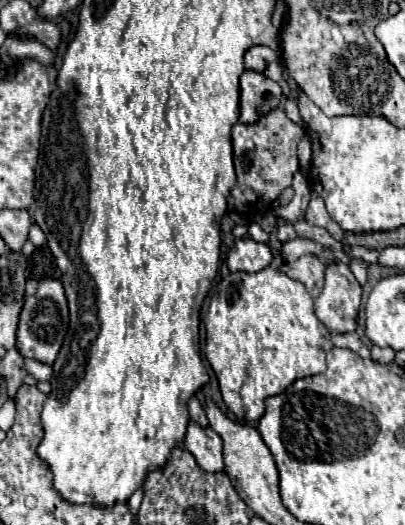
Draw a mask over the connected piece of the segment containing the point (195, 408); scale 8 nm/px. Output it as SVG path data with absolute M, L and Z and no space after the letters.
M195 396L189 400L187 408L189 408L189 414L191 414L191 420L193 420L193 422L197 422L201 428L207 428L207 426L209 426L207 416L205 416L205 410L203 410L201 402L199 402Z

